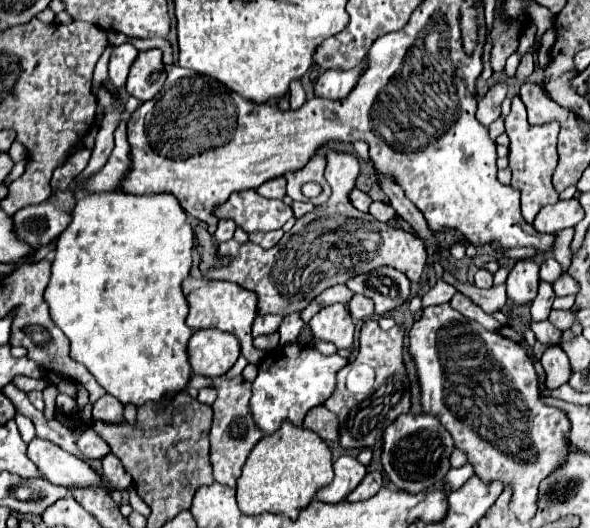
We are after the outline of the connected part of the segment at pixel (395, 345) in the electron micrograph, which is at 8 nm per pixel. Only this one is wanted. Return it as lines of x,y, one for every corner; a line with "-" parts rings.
367,318
361,336
359,336
359,364
369,364
375,368
377,378
375,386
369,394
351,394
345,388
345,376
349,372
349,366
345,366
337,376
337,390
335,394
325,402
325,408
335,412
339,416
339,430
341,438
339,444
343,448
371,448
383,434
383,430
401,414
407,414
411,410
411,392
405,388
405,362
403,362
403,340
405,340
405,326
397,324
391,330
383,332
379,328
377,318

